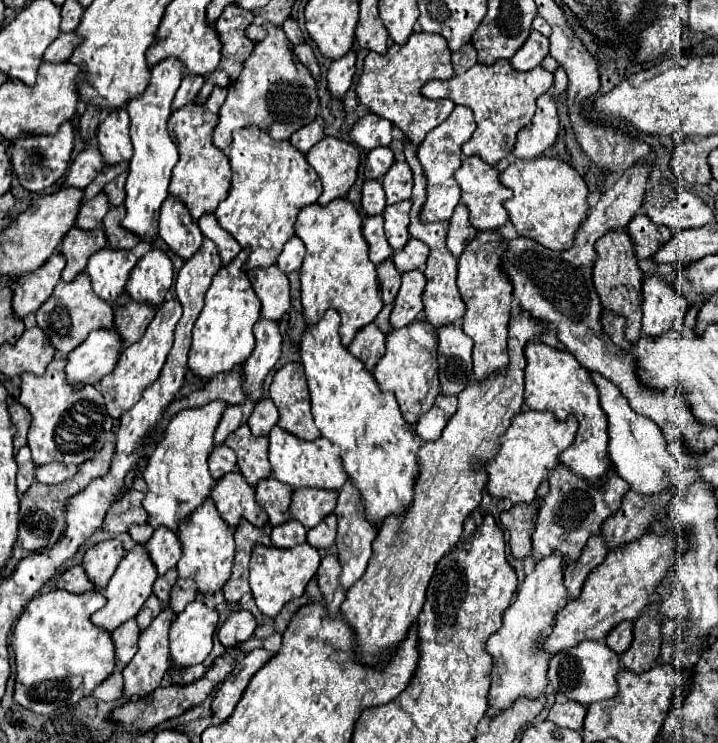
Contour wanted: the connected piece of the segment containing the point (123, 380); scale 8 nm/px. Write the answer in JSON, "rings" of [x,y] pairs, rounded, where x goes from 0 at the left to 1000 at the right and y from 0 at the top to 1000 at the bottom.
{"rings":[[[233,404],[224,415],[221,423],[216,423],[216,428],[210,431],[208,441],[202,444],[199,455],[188,463],[182,463],[166,482],[166,490],[160,493],[160,498],[146,506],[141,511],[141,528],[146,533],[146,544],[149,544],[149,555],[155,557],[155,563],[169,563],[169,557],[174,557],[177,552],[182,552],[188,546],[188,541],[194,541],[199,525],[205,520],[210,520],[221,503],[224,495],[230,490],[230,482],[241,466],[241,444],[247,439],[252,428],[252,412],[247,404]]]}

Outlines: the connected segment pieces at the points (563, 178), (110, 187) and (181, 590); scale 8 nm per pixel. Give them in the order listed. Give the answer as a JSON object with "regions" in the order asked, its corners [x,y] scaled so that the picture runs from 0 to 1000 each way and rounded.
{"regions":[[[[751,210],[745,215],[714,215],[709,221],[709,226],[698,231],[698,245],[706,253],[714,256],[714,266],[706,269],[701,277],[706,280],[709,293],[717,301],[723,318],[742,320],[751,328],[756,328],[767,336],[776,336],[776,339],[792,336],[801,328],[801,315],[809,307],[809,301],[812,301],[812,296],[818,293],[818,285],[820,285],[820,272],[818,272],[820,253],[798,223],[792,223],[784,215],[765,213],[765,210]]],[[[177,231],[166,234],[157,245],[152,245],[146,250],[146,261],[152,264],[152,272],[157,277],[169,277],[171,275],[171,266],[174,266],[174,240],[177,240]]],[[[258,778],[258,781],[247,781],[244,783],[244,789],[241,789],[241,794],[238,794],[238,808],[235,808],[235,813],[241,816],[241,821],[244,821],[244,826],[249,826],[263,810],[269,810],[274,805],[274,789],[272,789],[272,783],[266,783],[263,778]]]]}

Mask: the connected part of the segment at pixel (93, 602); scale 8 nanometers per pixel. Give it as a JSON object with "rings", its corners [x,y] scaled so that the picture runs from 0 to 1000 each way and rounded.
{"rings":[[[102,762],[91,767],[79,781],[79,791],[88,794],[57,799],[38,813],[38,818],[26,829],[26,837],[21,840],[18,864],[15,864],[21,878],[21,891],[24,891],[21,945],[35,950],[38,956],[49,956],[52,961],[74,961],[79,953],[104,950],[113,939],[124,937],[143,915],[149,915],[160,902],[157,859],[155,853],[149,853],[149,848],[138,848],[138,843],[127,837],[127,826],[132,826],[146,813],[143,799],[127,797],[132,794],[132,786],[121,778],[116,762]]]}

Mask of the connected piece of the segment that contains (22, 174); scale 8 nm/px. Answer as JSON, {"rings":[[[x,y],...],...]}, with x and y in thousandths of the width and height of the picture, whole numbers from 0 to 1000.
{"rings":[[[99,162],[88,164],[77,180],[57,180],[57,183],[43,180],[21,188],[18,205],[15,205],[15,221],[18,221],[18,229],[24,231],[29,250],[43,258],[57,258],[71,248],[77,248],[82,240],[88,240],[99,215],[102,194],[104,194],[104,170]]]}

